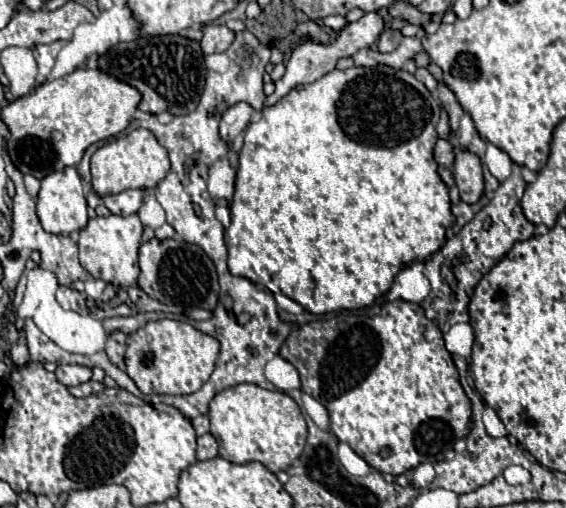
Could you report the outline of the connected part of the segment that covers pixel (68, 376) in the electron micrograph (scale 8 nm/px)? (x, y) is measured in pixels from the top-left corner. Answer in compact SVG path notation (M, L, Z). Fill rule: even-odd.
M60 364L56 368L56 378L64 386L78 386L92 378L92 370L86 366L80 366L80 364Z

